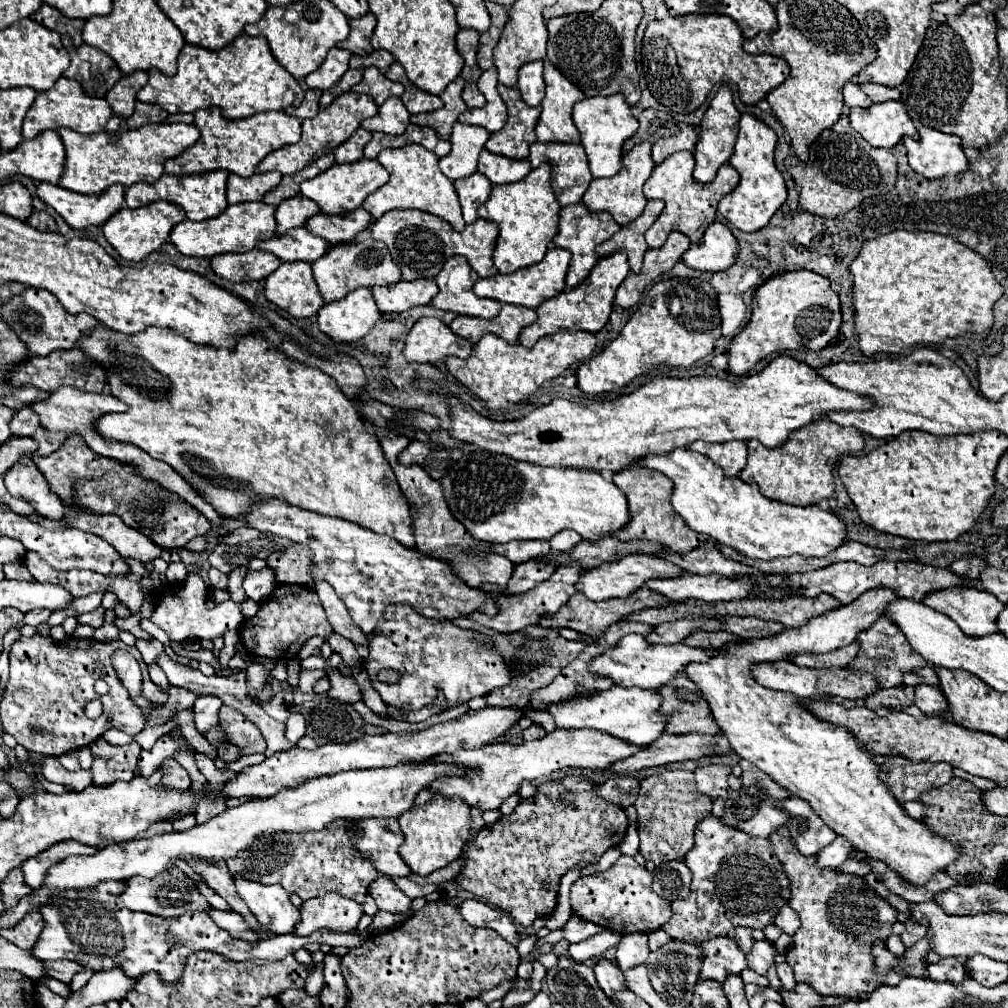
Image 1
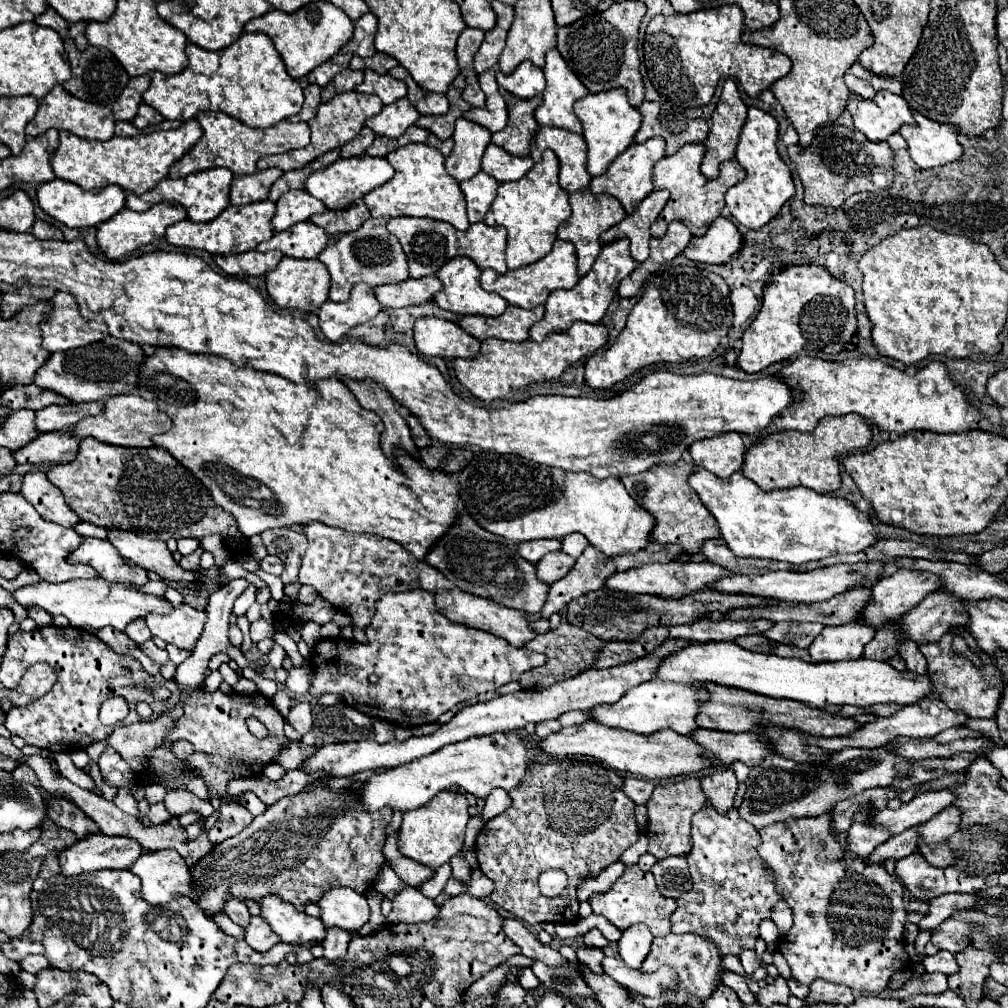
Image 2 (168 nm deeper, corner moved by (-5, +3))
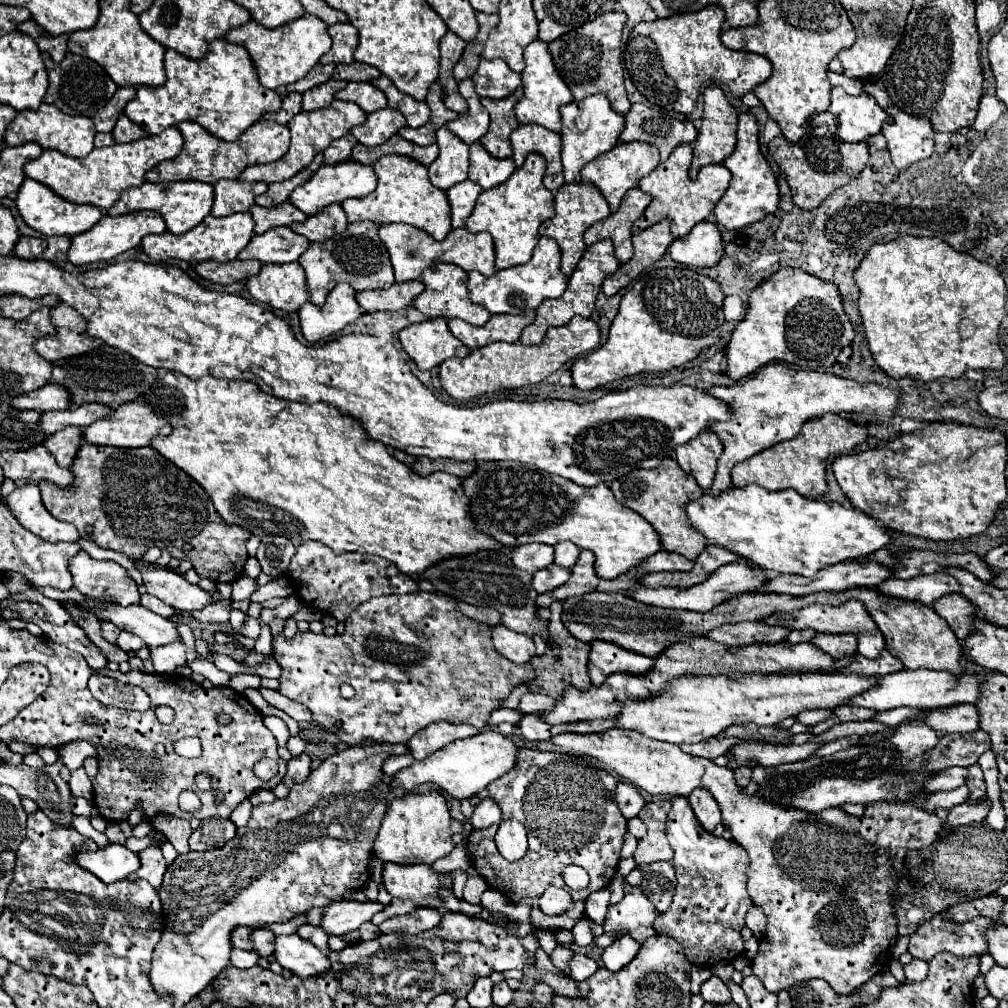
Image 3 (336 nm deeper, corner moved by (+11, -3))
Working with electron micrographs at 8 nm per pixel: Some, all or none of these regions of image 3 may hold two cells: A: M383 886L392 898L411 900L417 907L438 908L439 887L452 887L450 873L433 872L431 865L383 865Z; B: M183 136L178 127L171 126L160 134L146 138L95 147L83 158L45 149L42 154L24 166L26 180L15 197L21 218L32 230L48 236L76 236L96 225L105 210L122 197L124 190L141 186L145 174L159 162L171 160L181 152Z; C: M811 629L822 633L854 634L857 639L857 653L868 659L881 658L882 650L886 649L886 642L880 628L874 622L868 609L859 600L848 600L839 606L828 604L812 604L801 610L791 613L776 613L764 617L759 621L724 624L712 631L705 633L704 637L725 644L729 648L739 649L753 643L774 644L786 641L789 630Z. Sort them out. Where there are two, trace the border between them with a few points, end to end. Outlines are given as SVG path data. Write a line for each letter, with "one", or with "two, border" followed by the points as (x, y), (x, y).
A: one
B: two, border (27, 178), (30, 177), (44, 183), (70, 201), (75, 203), (92, 203), (104, 211)
C: two, border (759, 621), (770, 625), (782, 625), (789, 629)

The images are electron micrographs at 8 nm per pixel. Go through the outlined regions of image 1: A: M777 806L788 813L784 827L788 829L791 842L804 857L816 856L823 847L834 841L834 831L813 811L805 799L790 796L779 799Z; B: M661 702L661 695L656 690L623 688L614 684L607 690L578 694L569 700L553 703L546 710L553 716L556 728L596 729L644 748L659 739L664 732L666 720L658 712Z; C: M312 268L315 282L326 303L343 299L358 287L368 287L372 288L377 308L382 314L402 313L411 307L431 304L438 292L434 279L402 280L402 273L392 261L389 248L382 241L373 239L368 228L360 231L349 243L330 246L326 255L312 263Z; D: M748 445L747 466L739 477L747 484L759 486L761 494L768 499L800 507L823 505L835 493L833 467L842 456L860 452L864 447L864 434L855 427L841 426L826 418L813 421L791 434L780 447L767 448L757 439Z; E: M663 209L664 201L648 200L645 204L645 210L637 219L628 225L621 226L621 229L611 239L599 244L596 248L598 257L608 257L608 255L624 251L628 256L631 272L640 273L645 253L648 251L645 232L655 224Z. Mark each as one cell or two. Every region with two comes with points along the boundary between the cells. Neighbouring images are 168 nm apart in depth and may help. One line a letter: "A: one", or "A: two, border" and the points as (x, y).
A: one
B: one
C: two, border (401, 280), (386, 284), (371, 287)
D: one
E: one

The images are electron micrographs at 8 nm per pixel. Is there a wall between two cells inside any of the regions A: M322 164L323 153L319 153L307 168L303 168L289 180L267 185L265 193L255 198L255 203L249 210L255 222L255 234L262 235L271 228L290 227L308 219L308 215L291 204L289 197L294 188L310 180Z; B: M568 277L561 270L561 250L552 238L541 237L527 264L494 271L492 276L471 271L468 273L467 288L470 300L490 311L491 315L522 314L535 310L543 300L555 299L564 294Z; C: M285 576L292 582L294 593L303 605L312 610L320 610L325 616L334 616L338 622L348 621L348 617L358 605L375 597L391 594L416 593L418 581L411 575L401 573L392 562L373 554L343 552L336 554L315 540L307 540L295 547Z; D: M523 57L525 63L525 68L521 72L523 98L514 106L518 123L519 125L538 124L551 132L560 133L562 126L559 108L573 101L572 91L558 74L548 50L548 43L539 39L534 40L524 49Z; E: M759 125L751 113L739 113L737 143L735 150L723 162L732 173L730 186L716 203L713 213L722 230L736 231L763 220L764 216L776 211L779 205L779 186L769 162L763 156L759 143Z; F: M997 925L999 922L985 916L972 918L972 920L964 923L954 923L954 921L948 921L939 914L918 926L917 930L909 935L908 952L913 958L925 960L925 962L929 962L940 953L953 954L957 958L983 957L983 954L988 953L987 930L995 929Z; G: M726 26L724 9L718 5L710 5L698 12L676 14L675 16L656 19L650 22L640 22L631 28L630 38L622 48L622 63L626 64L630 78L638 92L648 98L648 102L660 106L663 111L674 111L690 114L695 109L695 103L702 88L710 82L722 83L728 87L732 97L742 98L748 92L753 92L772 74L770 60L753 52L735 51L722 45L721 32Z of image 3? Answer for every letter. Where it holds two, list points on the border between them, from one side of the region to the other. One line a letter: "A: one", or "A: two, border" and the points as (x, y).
A: two, border (288, 201), (270, 206), (254, 203)
B: one
C: one
D: one
E: one
F: one
G: one

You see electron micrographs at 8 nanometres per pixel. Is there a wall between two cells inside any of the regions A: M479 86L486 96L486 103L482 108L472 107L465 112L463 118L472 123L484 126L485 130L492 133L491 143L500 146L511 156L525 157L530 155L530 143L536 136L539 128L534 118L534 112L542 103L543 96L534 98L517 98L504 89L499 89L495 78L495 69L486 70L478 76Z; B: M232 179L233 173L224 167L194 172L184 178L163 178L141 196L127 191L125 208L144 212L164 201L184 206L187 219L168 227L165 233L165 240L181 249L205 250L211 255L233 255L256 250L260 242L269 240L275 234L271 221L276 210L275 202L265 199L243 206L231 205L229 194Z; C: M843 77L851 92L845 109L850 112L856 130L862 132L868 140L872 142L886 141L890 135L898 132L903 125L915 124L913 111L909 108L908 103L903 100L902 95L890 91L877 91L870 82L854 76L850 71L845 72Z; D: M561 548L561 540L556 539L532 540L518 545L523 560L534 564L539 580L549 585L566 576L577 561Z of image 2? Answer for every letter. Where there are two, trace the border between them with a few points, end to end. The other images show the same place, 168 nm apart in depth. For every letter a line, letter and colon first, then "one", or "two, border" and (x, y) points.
A: two, border (499, 89), (499, 93), (507, 108), (507, 123), (502, 129), (492, 133)
B: two, border (230, 205), (208, 221), (198, 222), (186, 219)
C: two, border (877, 91), (870, 98), (864, 98), (854, 92), (851, 93)
D: two, border (560, 549), (546, 553), (534, 564)

